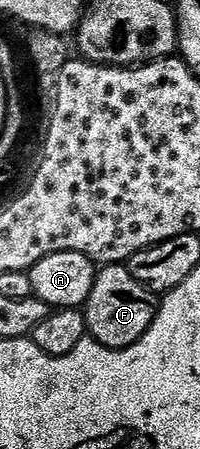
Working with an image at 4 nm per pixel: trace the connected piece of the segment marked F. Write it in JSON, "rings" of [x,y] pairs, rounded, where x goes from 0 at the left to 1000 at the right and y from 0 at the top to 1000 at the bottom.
{"rings":[[[620,588],[490,597],[455,657],[425,668],[415,695],[445,731],[440,748],[540,777],[630,777],[670,768],[755,728],[785,699],[790,664]]]}

